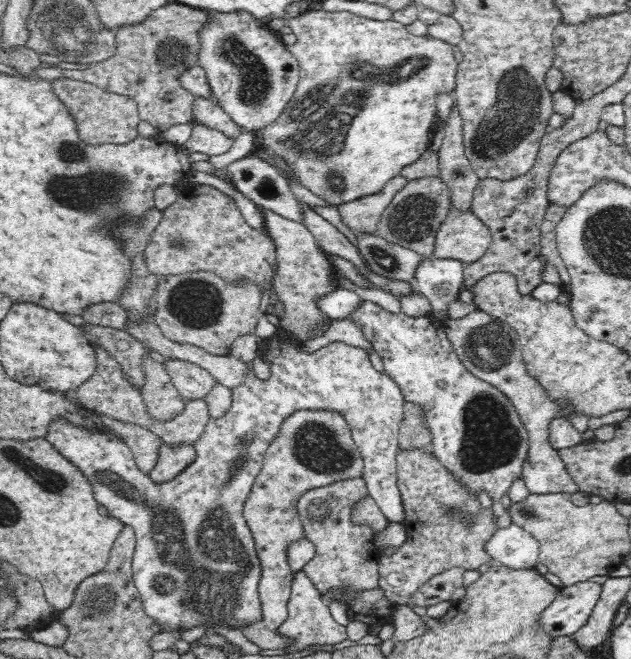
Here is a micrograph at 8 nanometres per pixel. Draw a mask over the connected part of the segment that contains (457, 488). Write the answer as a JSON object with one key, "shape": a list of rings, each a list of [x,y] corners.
{"shape":[[[398,451],[398,487],[406,509],[408,540],[393,556],[380,558],[379,588],[395,606],[410,605],[410,598],[433,576],[460,567],[478,569],[490,562],[484,543],[500,528],[491,509],[482,509],[450,472],[429,451]]]}

